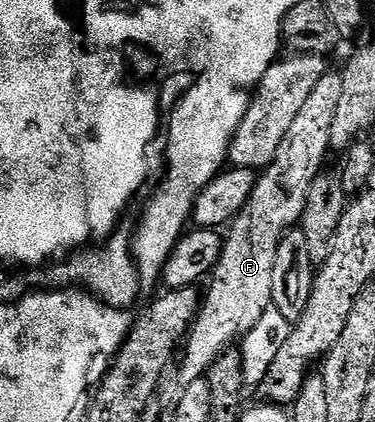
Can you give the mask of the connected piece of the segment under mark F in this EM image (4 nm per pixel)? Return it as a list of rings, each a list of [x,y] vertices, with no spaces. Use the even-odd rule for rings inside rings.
[[[332,71],[325,72],[322,80],[314,87],[314,91],[310,91],[310,99],[306,99],[306,103],[302,103],[302,111],[298,111],[297,117],[294,118],[294,123],[290,123],[290,131],[286,131],[286,139],[282,139],[281,145],[278,147],[278,151],[274,155],[274,159],[263,167],[262,172],[259,174],[256,190],[250,195],[250,199],[246,203],[246,207],[242,207],[242,211],[238,214],[234,220],[227,226],[226,238],[224,240],[224,250],[222,255],[218,259],[216,268],[212,270],[210,274],[210,282],[212,286],[209,287],[208,293],[203,294],[200,302],[200,311],[196,314],[195,321],[192,322],[192,328],[189,329],[186,340],[182,345],[182,356],[180,361],[180,382],[181,386],[194,383],[194,379],[204,377],[207,374],[209,367],[220,357],[221,353],[225,349],[229,348],[241,335],[248,333],[254,327],[254,323],[258,323],[258,319],[262,319],[262,315],[266,310],[273,308],[272,292],[274,291],[274,259],[278,259],[278,247],[282,243],[282,239],[291,230],[297,228],[301,224],[301,217],[303,212],[306,211],[307,197],[310,195],[311,185],[314,183],[317,176],[319,176],[321,170],[325,168],[328,153],[332,149],[330,143],[330,135],[332,134],[332,128],[334,127],[334,115],[338,115],[338,98],[342,96],[342,76],[339,72],[332,73]]]

